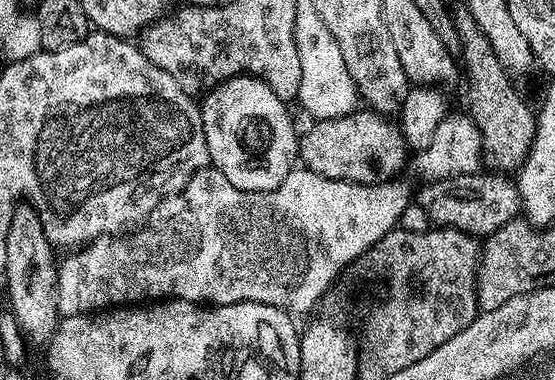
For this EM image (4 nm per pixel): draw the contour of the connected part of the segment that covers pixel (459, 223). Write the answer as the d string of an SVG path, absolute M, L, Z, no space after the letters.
M503 173L483 174L461 175L458 179L428 182L427 188L420 195L418 192L417 203L423 206L423 211L432 219L432 224L452 227L466 235L489 236L520 214L521 200L514 178Z

